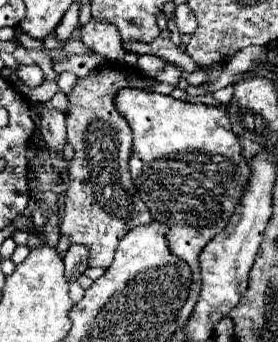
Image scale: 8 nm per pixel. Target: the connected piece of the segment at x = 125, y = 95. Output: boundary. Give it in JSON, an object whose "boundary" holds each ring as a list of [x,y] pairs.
{"boundary":[[[123,88],[113,96],[113,102],[133,132],[129,158],[133,184],[153,220],[167,226],[165,238],[171,254],[181,258],[193,274],[189,298],[177,316],[179,326],[183,326],[199,298],[197,254],[227,226],[251,170],[241,154],[239,138],[231,132],[229,116],[221,106],[191,104],[141,88]]]}

